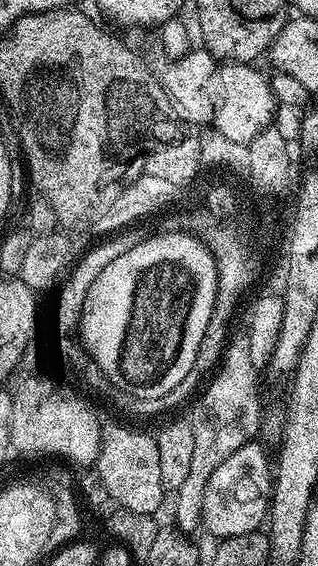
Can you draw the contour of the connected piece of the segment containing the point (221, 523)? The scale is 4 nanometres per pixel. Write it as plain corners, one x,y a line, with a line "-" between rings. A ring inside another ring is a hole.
257,442
242,443
239,449
235,449
235,453
231,453
231,457
227,457
227,461
223,461
223,465
219,465
215,469
215,473
212,473
207,481
206,492
203,493
200,526
204,530
209,530
214,535
214,540
220,541
246,535
252,531
260,531
266,522
269,514
271,492
275,484
275,475
271,470
271,461
269,465
269,455
265,452
264,445

